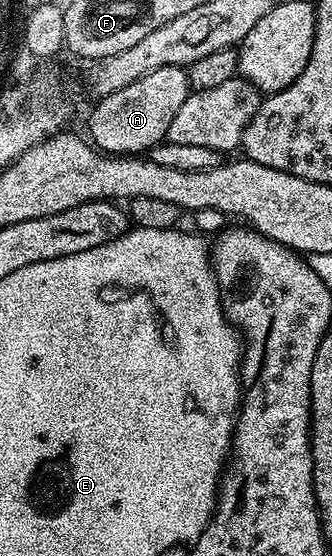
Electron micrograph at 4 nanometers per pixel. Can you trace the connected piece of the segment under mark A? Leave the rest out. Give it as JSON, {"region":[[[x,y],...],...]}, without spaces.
{"region":[[[185,67],[158,68],[158,72],[150,72],[150,76],[142,76],[142,80],[134,80],[127,88],[99,99],[88,118],[87,137],[97,151],[109,156],[143,155],[167,139],[170,123],[178,108],[186,104],[189,93]]]}

